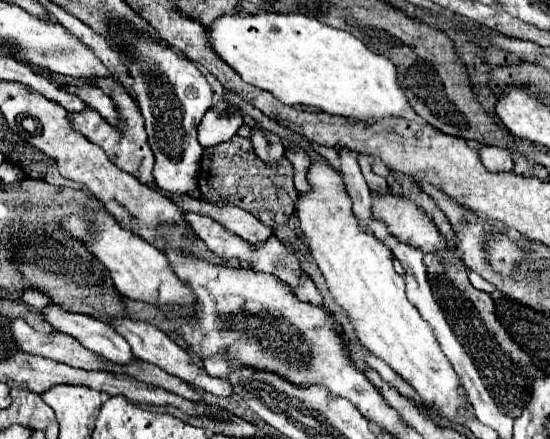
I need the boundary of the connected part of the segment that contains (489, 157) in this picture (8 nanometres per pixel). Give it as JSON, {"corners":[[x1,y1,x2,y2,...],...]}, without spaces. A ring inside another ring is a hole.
{"corners":[[481,147,479,151,481,161,491,171,511,171,513,169,513,155,499,147]]}

